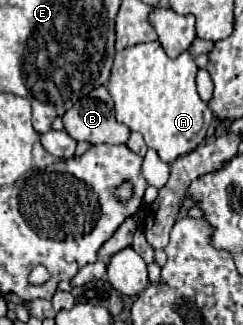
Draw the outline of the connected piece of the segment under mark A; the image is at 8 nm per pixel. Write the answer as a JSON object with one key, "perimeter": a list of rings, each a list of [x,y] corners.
{"perimeter":[[[157,41],[139,43],[115,55],[107,89],[115,101],[117,121],[141,133],[147,147],[155,149],[165,163],[199,147],[213,119],[207,103],[197,93],[195,75],[197,65],[189,51],[171,59]]]}

